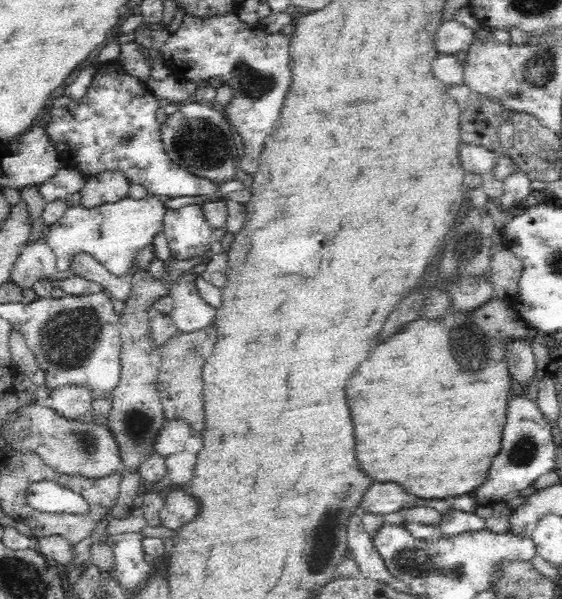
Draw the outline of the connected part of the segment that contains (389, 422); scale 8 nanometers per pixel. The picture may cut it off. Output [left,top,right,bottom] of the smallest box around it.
[345,297,541,500]

